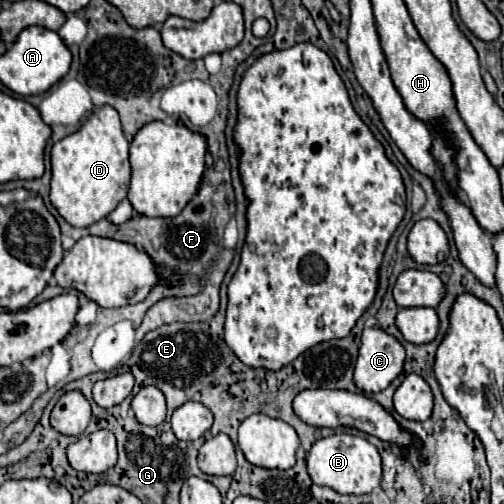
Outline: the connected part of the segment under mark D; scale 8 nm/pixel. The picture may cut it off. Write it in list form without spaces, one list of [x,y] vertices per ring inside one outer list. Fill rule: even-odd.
[[[110,105],[96,109],[74,133],[52,145],[50,203],[74,227],[86,227],[104,219],[128,193],[130,161],[128,141],[120,127],[118,111]]]

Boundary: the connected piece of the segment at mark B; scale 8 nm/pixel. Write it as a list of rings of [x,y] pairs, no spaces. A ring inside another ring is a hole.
[[[336,433],[330,437],[318,439],[306,455],[308,475],[316,485],[330,487],[338,493],[370,493],[380,485],[382,479],[382,463],[378,449],[362,437]]]

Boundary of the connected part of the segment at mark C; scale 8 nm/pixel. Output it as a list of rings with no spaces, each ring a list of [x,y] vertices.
[[[378,327],[362,331],[362,343],[354,367],[354,383],[362,393],[384,391],[404,365],[404,347]]]

